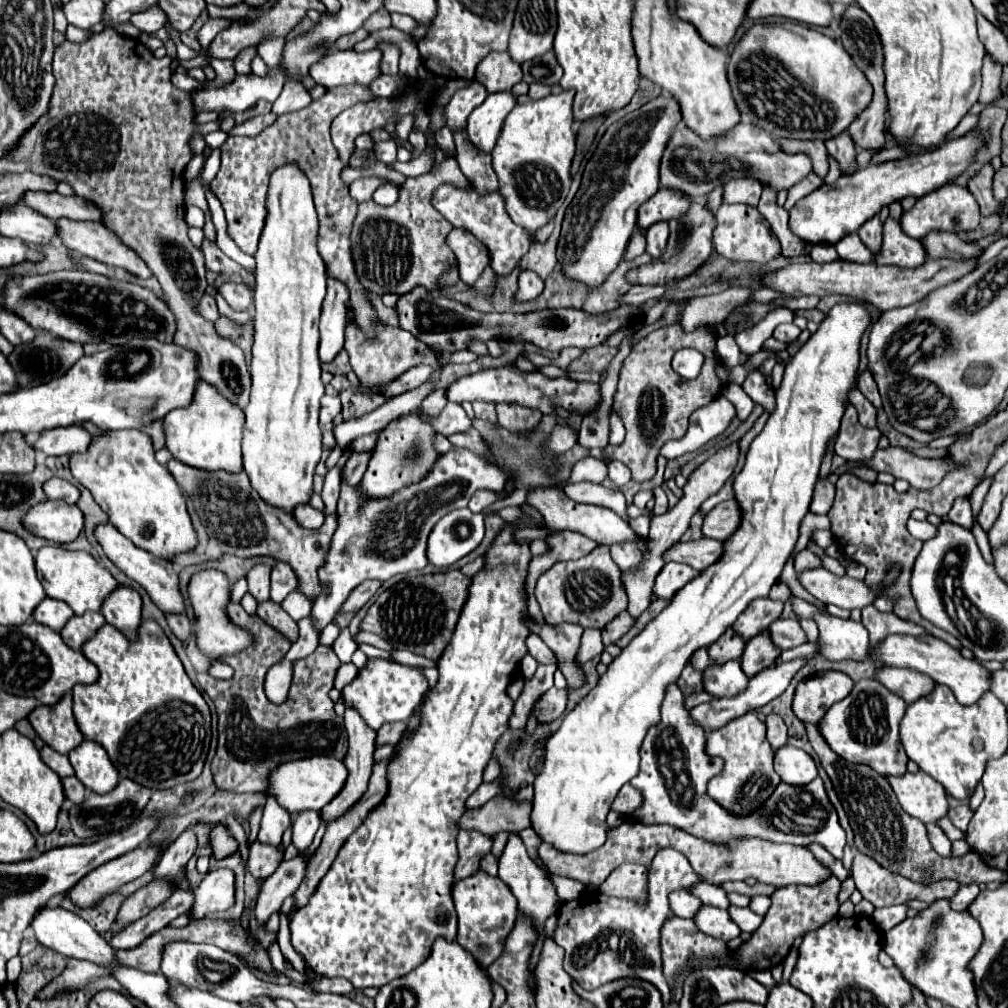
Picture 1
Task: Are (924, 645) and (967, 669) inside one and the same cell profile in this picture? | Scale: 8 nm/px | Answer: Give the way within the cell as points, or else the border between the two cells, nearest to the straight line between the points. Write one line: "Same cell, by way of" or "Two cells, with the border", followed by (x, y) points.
Same cell, by way of (940, 653)

